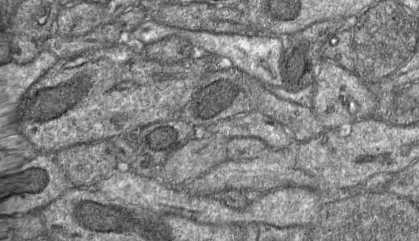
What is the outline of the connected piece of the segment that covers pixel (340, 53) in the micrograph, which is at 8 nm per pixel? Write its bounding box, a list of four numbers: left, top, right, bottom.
[322,26,355,72]

